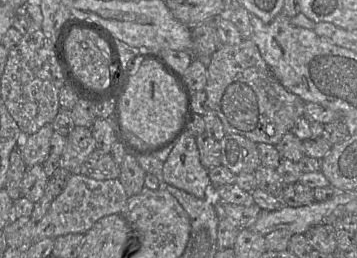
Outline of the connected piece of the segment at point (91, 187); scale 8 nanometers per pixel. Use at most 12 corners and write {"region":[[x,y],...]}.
{"region":[[71,173],[36,223],[35,241],[85,234],[124,213],[118,178]]}

